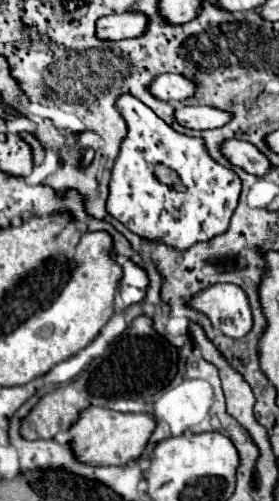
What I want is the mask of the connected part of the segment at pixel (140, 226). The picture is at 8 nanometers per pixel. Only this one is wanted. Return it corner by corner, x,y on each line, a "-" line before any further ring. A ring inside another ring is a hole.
119,95
117,111
125,119
127,135
111,169
107,213
141,239
165,243
177,251
187,251
195,243
223,235
239,201
241,179
231,169
215,163
201,139
173,131
133,95
-
155,163
163,163
175,171
185,191
179,193
161,183
153,173

